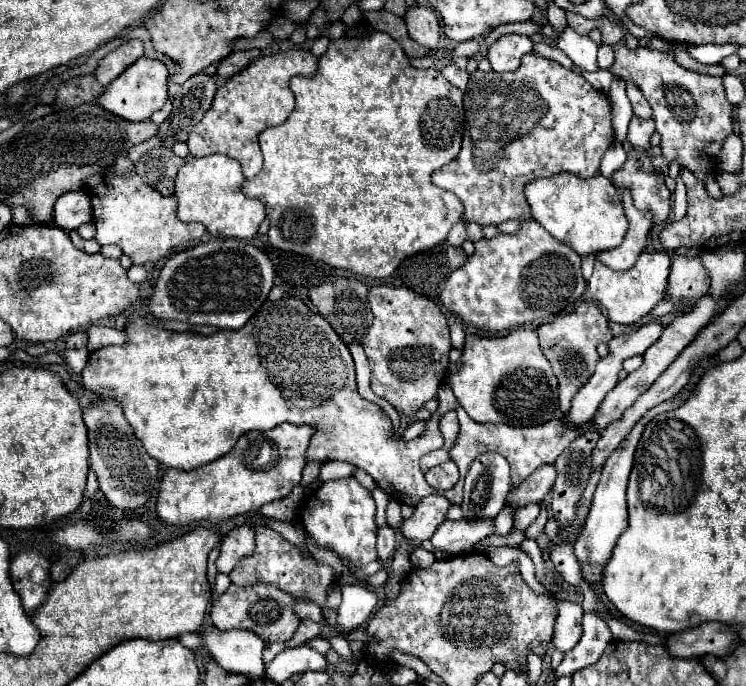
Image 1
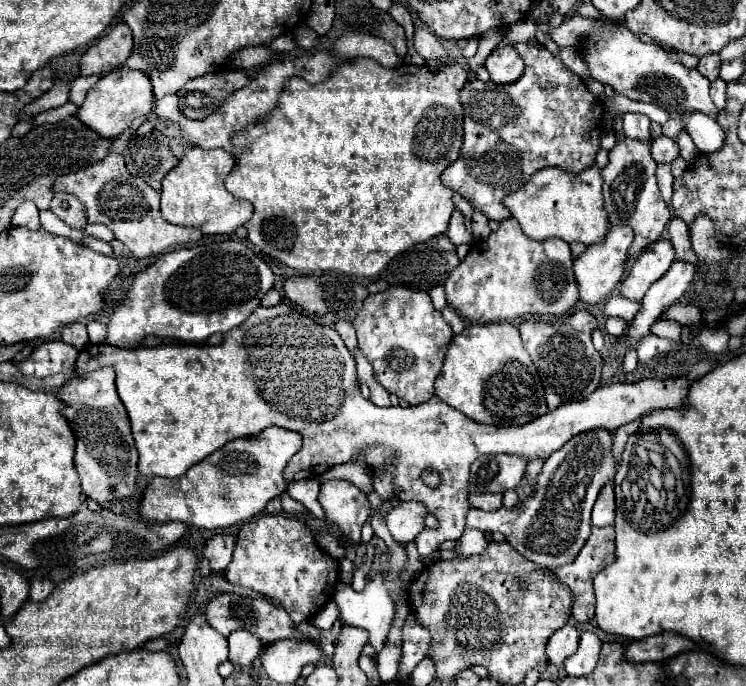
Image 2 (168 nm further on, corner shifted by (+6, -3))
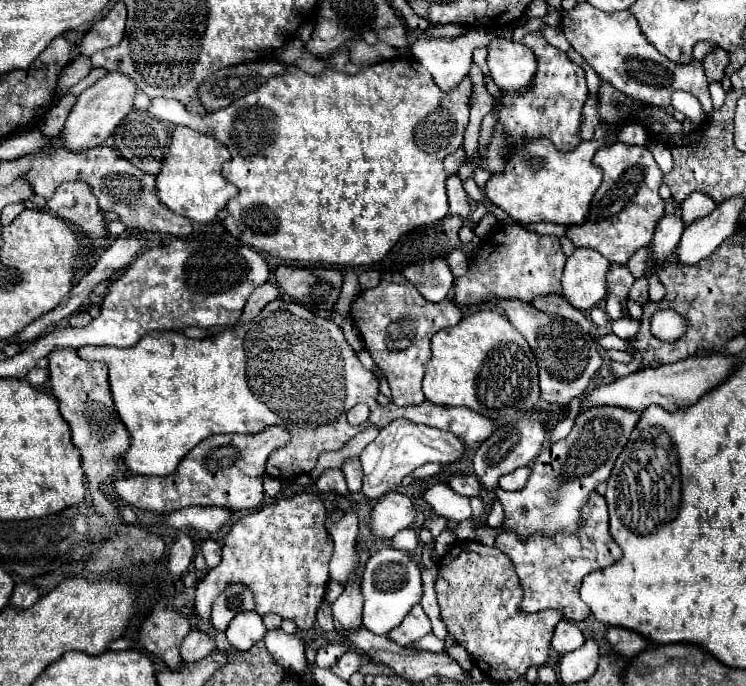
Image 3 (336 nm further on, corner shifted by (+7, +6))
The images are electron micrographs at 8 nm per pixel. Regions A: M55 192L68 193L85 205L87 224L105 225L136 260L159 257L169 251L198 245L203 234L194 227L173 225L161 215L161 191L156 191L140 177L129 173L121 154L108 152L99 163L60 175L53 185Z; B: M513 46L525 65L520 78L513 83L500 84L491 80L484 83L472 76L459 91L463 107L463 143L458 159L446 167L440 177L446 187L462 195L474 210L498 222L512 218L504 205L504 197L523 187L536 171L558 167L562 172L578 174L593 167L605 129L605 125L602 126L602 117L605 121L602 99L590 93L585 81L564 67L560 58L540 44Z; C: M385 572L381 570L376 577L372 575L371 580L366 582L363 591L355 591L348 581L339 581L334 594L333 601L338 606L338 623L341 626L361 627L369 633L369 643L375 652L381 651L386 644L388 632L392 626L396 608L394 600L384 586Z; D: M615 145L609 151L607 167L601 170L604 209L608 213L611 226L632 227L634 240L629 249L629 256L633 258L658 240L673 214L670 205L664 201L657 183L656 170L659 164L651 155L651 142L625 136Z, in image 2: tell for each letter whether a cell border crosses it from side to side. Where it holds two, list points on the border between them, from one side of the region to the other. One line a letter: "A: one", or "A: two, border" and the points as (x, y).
A: one
B: one
C: one
D: one

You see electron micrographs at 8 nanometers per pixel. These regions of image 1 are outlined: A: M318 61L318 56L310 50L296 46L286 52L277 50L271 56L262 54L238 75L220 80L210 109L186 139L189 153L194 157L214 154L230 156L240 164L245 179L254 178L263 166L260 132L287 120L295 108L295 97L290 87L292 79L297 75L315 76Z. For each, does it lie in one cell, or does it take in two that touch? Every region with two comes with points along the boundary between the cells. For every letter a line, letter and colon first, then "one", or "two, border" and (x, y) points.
A: one

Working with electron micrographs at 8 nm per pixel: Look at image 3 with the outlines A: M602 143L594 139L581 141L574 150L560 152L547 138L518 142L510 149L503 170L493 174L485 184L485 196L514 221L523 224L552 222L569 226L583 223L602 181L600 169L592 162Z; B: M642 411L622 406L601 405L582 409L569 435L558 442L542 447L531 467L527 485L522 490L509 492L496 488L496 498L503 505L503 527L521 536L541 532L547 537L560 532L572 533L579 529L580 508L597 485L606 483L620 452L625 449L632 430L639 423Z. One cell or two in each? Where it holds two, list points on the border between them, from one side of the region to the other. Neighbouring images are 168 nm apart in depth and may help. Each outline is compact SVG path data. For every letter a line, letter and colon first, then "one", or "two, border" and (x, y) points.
A: one
B: one

